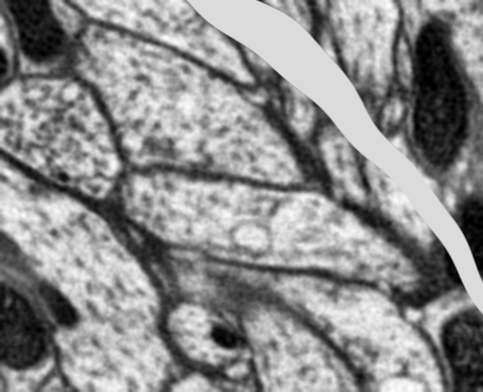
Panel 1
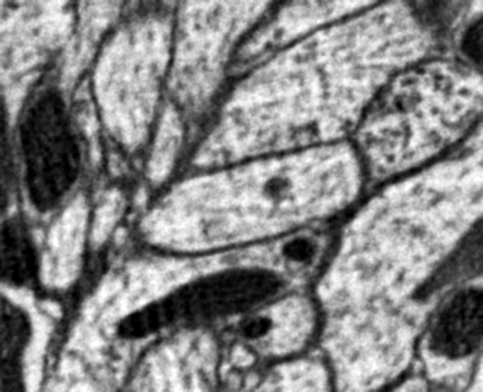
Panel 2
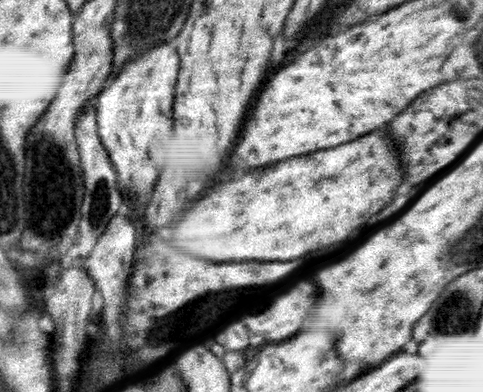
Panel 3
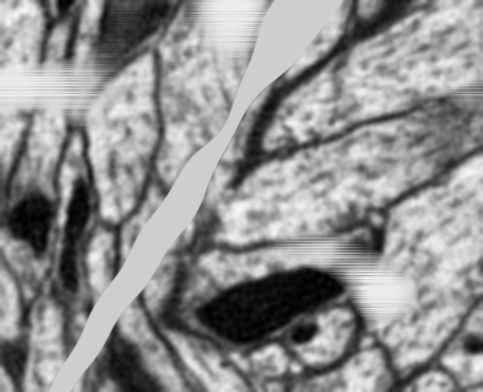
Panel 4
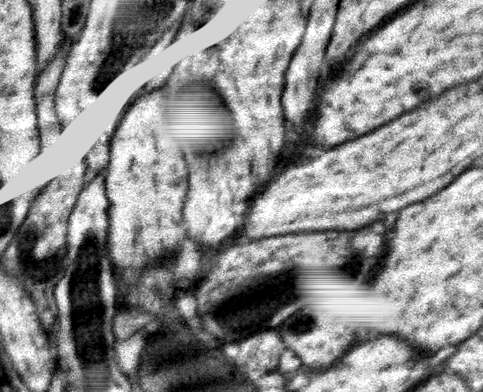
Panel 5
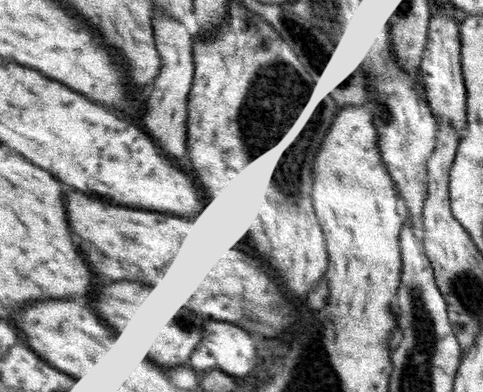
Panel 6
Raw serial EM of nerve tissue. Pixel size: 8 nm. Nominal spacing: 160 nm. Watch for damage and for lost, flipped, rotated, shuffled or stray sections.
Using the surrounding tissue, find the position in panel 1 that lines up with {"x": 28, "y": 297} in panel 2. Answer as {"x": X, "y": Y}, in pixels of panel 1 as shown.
{"x": 448, "y": 302}

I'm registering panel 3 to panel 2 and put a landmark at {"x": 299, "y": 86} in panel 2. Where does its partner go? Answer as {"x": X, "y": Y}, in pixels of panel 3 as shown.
{"x": 304, "y": 93}

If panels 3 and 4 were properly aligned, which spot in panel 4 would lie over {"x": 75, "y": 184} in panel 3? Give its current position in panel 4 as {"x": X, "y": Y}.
{"x": 58, "y": 171}

